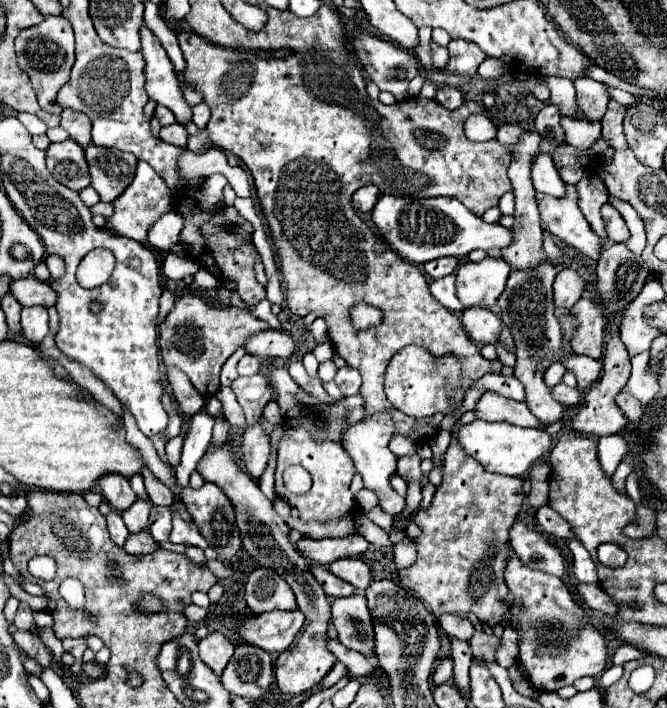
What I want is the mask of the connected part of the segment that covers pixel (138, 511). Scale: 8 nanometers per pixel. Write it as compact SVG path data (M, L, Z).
M136 498L136 502L122 512L122 518L128 526L130 532L138 532L142 528L146 528L148 524L148 516L150 516L150 510L152 510L152 502L150 500L142 500L142 498Z

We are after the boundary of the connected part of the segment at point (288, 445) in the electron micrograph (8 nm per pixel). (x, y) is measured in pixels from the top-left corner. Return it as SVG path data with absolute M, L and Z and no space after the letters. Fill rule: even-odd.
M284 420L284 436L278 448L278 468L276 468L276 494L288 502L292 508L298 508L300 514L306 514L306 520L330 520L330 518L352 518L356 512L354 496L350 494L350 482L356 474L354 462L348 452L340 446L340 442L314 442L302 426L296 426L290 420ZM300 464L312 474L312 488L306 494L292 494L286 490L282 482L282 472L292 466Z

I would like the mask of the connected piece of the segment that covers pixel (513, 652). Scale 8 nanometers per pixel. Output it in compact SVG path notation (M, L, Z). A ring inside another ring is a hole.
M506 626L504 634L500 638L500 648L498 648L496 662L500 666L508 668L516 660L516 656L518 656L518 634L510 626Z

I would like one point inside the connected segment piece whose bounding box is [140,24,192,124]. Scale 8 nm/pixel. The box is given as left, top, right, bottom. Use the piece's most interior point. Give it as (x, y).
(163, 85)

